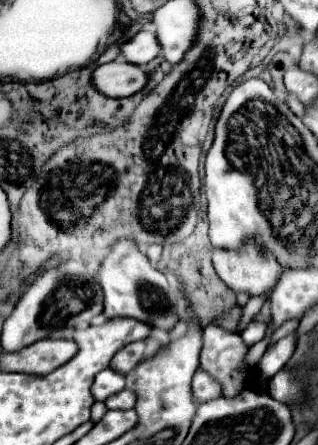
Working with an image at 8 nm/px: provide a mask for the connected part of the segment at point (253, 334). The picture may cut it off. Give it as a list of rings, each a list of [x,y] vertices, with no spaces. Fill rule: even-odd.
[[[252,321],[250,325],[248,325],[248,329],[242,333],[242,337],[246,339],[246,343],[258,343],[262,337],[264,337],[264,331],[266,331],[266,327],[268,327],[268,323],[258,323],[258,321]]]

